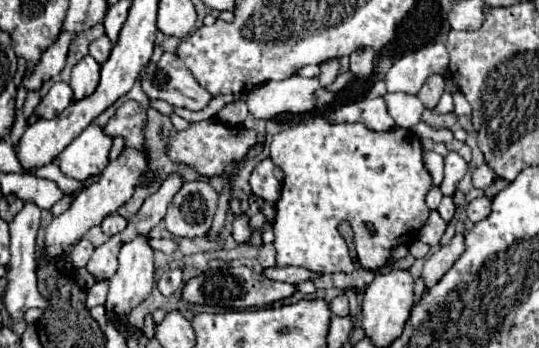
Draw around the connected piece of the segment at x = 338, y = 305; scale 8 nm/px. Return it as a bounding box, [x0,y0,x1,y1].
[329,294,349,316]

